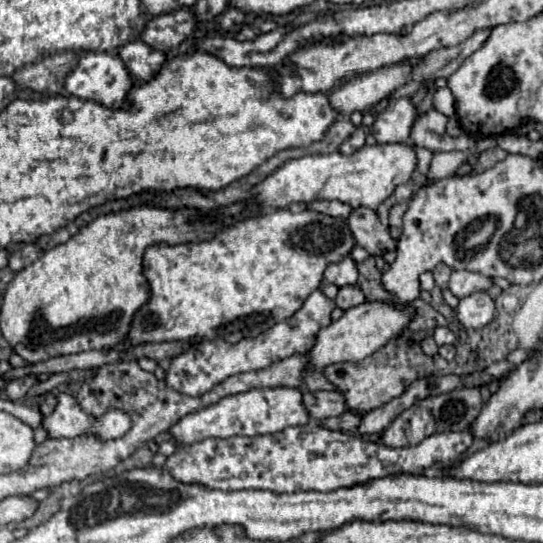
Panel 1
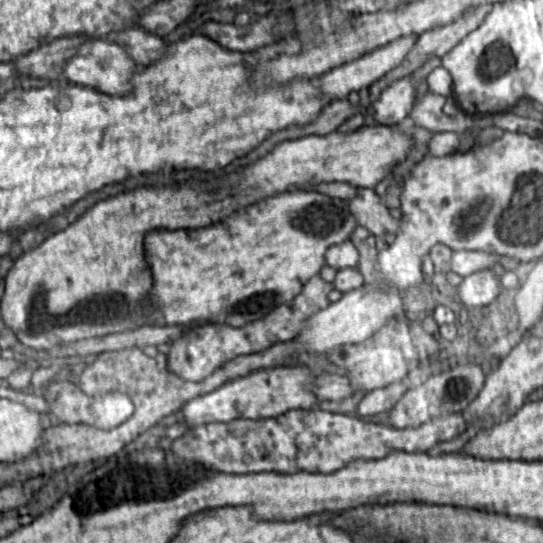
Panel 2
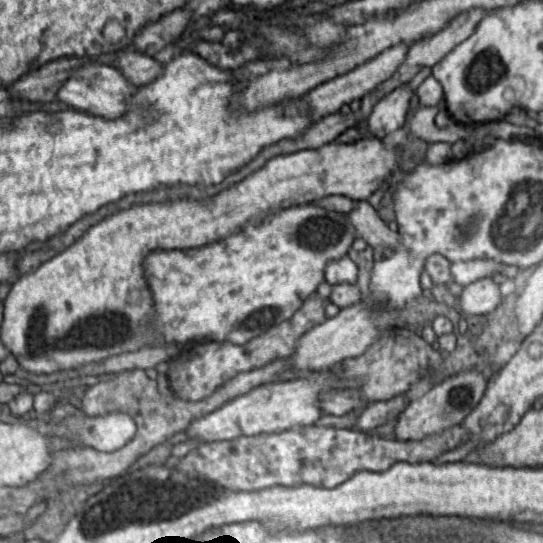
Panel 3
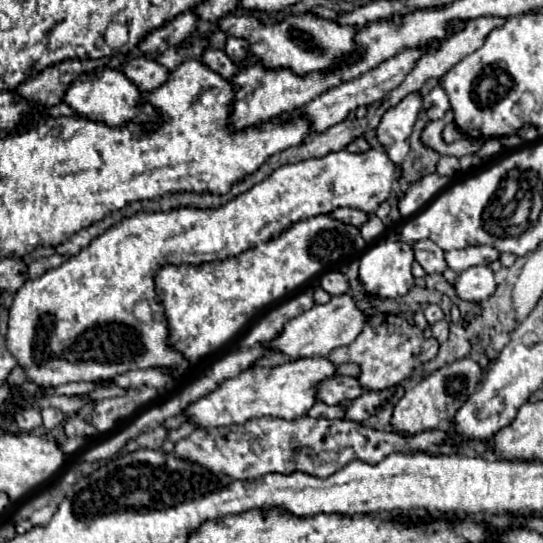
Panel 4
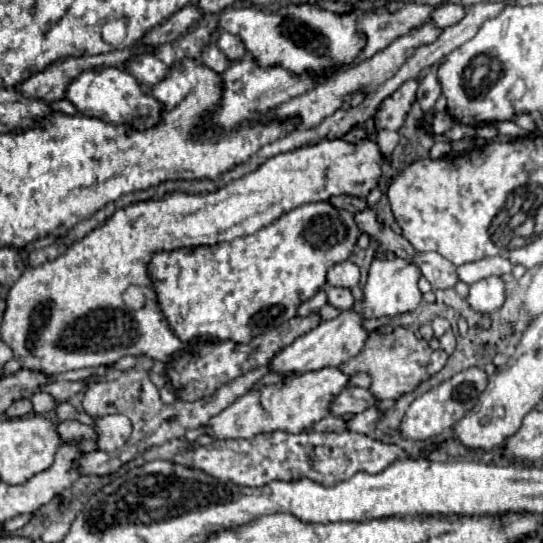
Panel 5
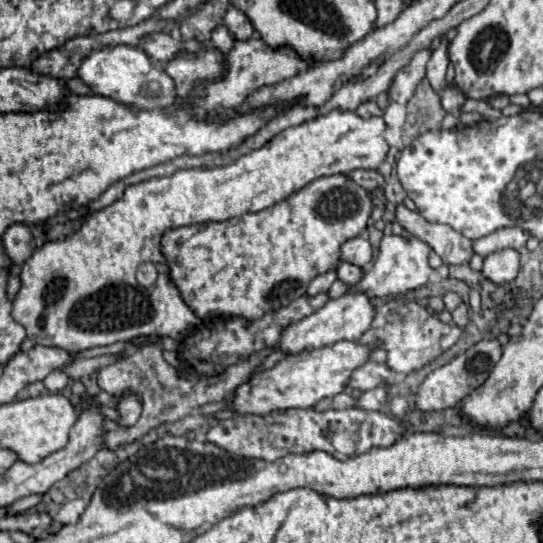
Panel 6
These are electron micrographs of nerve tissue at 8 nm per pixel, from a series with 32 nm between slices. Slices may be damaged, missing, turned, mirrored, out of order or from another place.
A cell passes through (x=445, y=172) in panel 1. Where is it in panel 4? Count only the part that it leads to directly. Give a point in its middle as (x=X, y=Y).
(x=450, y=165)

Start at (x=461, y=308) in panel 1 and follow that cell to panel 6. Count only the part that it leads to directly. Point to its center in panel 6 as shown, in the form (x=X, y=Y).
(x=503, y=268)

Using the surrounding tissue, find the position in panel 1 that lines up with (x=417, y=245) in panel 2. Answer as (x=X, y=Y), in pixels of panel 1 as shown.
(x=418, y=265)

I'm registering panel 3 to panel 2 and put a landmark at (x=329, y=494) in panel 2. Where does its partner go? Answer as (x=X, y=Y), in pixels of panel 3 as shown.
(x=334, y=508)

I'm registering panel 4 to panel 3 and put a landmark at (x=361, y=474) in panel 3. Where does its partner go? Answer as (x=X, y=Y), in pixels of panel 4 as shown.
(x=355, y=464)

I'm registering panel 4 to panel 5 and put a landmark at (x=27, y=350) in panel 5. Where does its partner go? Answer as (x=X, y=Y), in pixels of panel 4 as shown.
(x=33, y=360)

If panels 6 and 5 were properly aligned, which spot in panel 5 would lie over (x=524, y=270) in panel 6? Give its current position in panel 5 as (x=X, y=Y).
(x=512, y=298)

